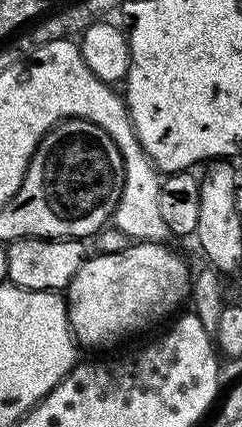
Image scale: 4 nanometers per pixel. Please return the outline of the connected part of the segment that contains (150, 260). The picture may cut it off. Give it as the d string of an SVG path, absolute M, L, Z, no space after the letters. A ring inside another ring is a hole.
M137 241L122 252L110 255L97 253L86 258L79 273L72 278L65 291L70 330L73 332L74 340L82 348L109 347L112 343L143 330L148 323L153 323L164 315L172 316L178 310L176 307L184 299L186 302L190 298L191 271L189 275L189 267L179 252L165 246L169 245L161 241Z

